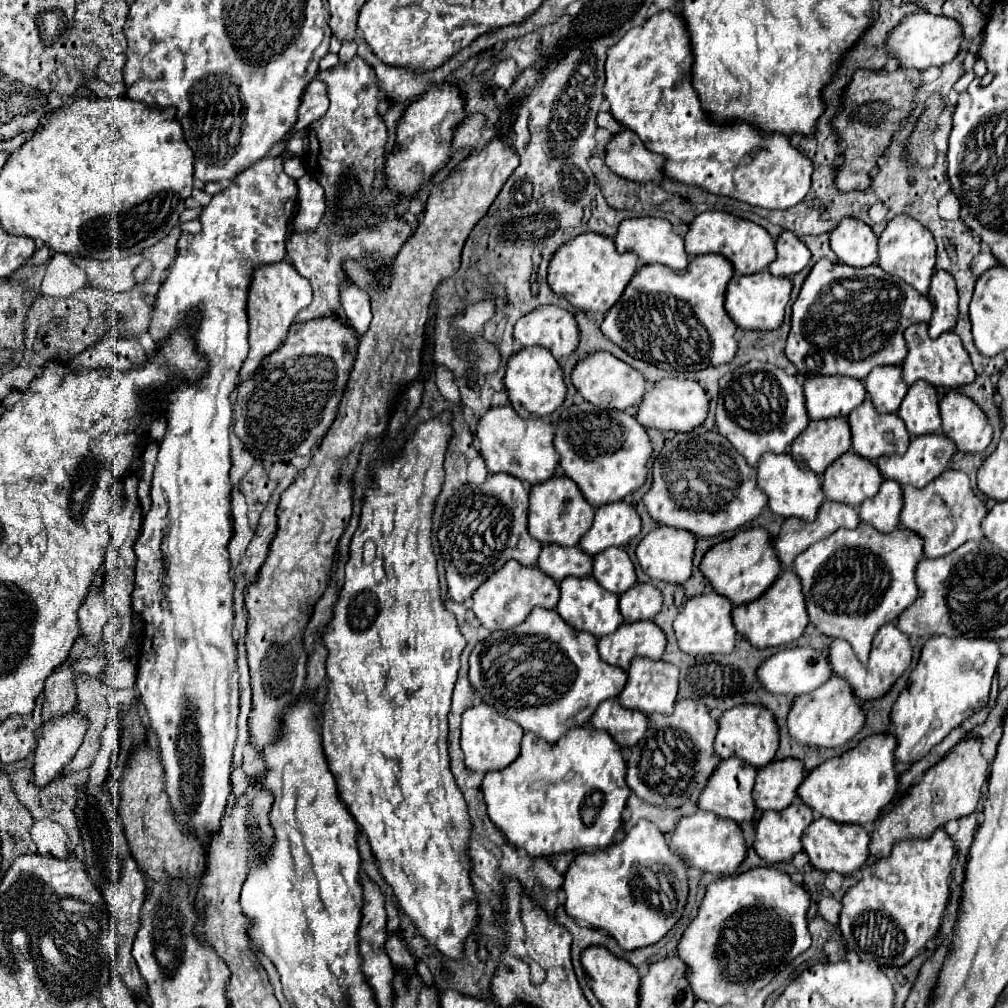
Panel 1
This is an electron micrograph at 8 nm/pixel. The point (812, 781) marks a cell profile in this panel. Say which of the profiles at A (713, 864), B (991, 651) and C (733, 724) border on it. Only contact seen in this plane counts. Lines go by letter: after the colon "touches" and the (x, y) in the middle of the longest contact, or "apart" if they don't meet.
A: apart
B: touches (895, 747)
C: apart

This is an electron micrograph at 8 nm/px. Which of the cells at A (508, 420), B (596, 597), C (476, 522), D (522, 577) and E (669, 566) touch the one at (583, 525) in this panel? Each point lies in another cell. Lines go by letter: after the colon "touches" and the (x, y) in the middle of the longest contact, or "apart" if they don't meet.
A: touches (544, 480)
B: apart
C: touches (527, 520)
D: apart
E: apart

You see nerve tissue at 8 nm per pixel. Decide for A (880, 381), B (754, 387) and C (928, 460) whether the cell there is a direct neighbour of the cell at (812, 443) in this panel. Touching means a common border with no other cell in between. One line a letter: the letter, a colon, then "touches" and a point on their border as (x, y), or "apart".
A: apart
B: touches (797, 435)
C: apart

